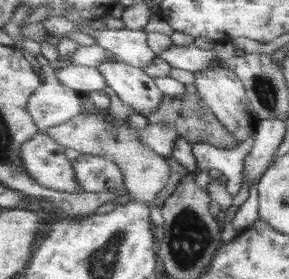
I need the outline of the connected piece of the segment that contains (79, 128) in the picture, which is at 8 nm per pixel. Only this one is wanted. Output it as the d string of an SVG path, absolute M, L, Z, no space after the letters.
M107 110L100 111L102 113L105 111L105 114L82 113L71 121L65 122L59 127L49 128L45 132L49 132L49 136L63 147L74 149L80 154L101 156L113 160L124 172L124 186L126 190L136 200L147 203L149 210L151 210L153 225L155 227L163 227L164 217L161 209L154 204L154 200L157 198L157 194L167 186L167 180L171 178L171 168L167 164L167 158L157 154L153 149L149 149L147 145L143 145L143 142L140 141L141 131L133 130L127 124L128 118L132 114L129 114L125 119L125 123L119 126L117 120Z

